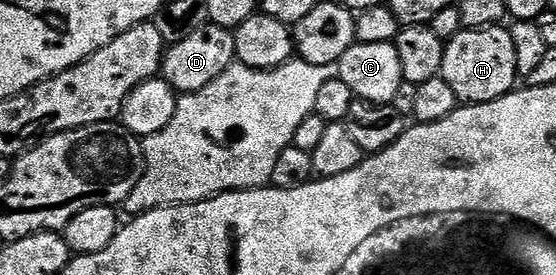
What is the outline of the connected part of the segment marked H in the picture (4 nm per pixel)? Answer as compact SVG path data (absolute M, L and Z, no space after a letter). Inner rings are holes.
M502 25L471 31L463 29L446 43L440 78L448 81L452 93L466 105L496 101L515 90L517 83L514 82L519 82L520 76L516 69L516 45L512 45L509 30Z

